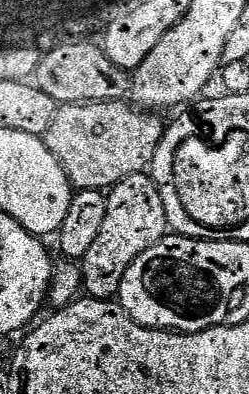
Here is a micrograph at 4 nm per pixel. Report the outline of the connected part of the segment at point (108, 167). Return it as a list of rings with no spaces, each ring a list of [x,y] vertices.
[[[118,100],[108,104],[64,104],[56,111],[45,139],[53,158],[61,162],[72,189],[110,190],[125,178],[146,173],[150,169],[165,131],[165,124],[155,116],[158,115],[148,114],[130,103]]]

